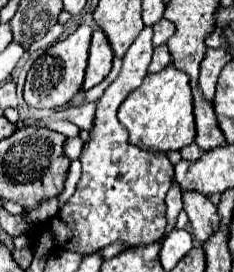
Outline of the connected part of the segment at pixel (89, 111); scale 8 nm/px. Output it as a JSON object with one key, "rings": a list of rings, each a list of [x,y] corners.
{"rings":[[[98,100],[88,102],[88,104],[82,104],[82,106],[78,106],[78,108],[64,108],[64,110],[60,110],[62,118],[56,118],[56,120],[74,122],[74,124],[78,124],[82,130],[88,130],[88,132],[90,132],[90,128],[92,128],[92,118],[96,116],[96,102],[98,102]]]}

